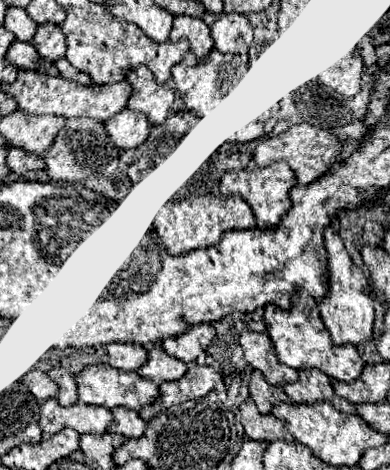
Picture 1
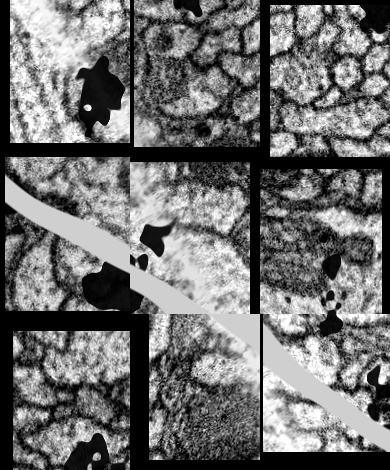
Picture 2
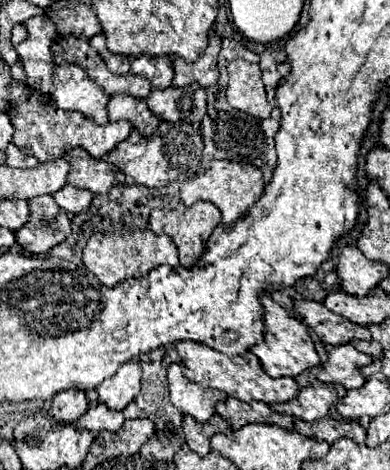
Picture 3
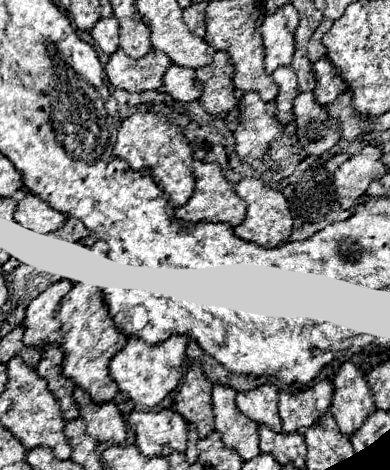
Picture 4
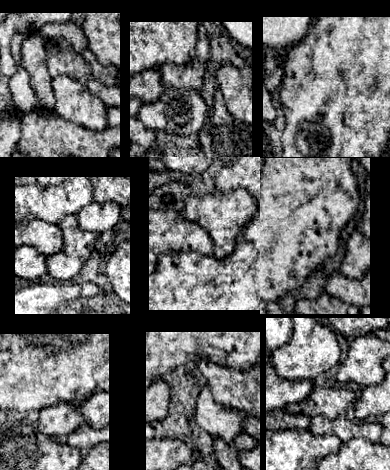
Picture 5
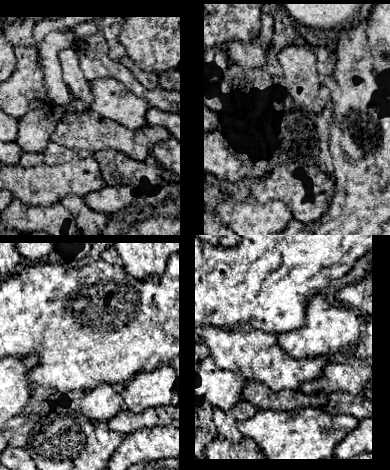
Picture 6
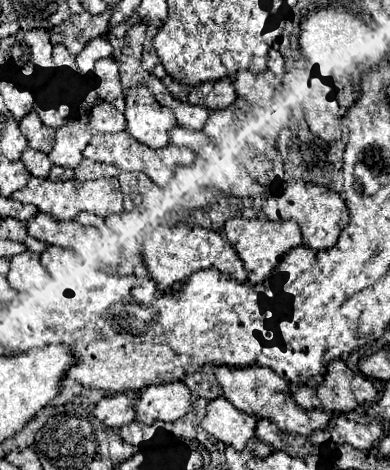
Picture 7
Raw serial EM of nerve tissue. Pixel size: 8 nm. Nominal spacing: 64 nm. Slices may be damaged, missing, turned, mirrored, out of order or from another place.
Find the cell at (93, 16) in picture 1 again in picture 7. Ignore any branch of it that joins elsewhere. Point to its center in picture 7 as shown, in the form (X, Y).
(121, 149)

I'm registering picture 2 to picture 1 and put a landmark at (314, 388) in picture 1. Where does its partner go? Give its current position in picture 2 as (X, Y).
(87, 405)

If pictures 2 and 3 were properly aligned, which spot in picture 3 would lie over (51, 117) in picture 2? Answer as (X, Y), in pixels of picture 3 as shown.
(288, 196)

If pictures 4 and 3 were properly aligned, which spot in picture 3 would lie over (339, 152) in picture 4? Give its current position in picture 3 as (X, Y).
(218, 92)

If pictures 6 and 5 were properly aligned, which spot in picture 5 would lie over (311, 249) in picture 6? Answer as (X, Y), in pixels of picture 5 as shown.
(268, 263)

